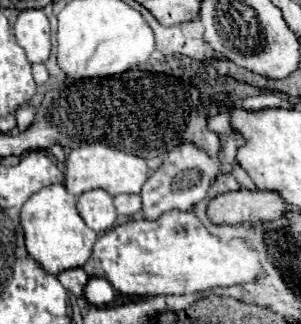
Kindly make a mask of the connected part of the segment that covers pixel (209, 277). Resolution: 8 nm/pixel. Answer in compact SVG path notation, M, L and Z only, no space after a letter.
M168 211L158 221L138 219L112 227L96 241L84 271L90 277L108 279L122 295L184 295L248 283L262 273L258 257L246 241L218 241L192 211Z

